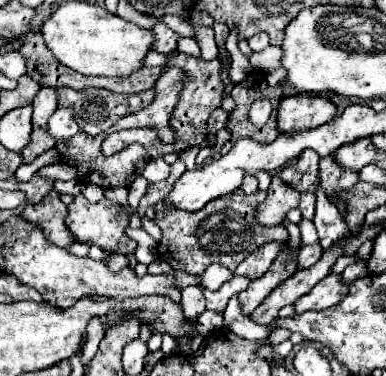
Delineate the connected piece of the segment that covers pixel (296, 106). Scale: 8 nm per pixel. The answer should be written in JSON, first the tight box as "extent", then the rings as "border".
{"extent":[278,94,336,134],"border":[[[312,94],[284,96],[278,106],[278,128],[280,132],[286,134],[318,128],[334,118],[336,118],[336,106],[328,98]]]}

